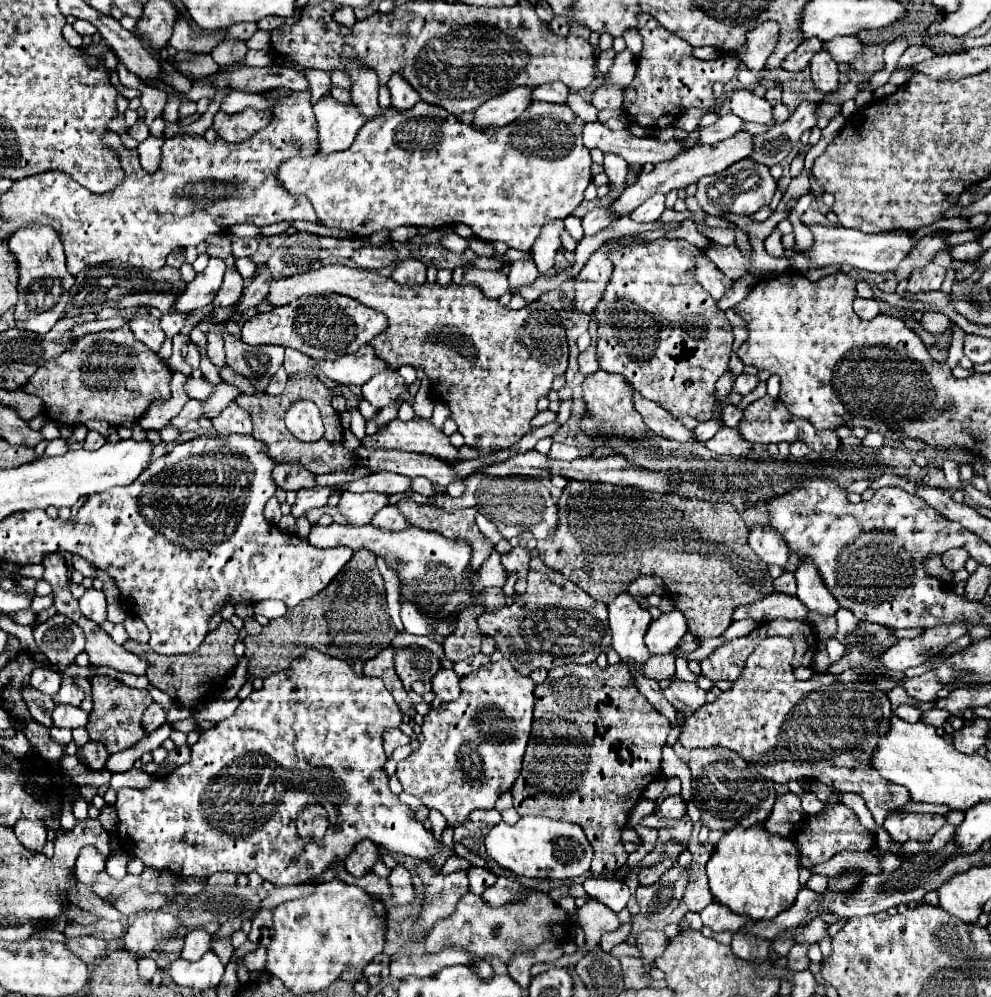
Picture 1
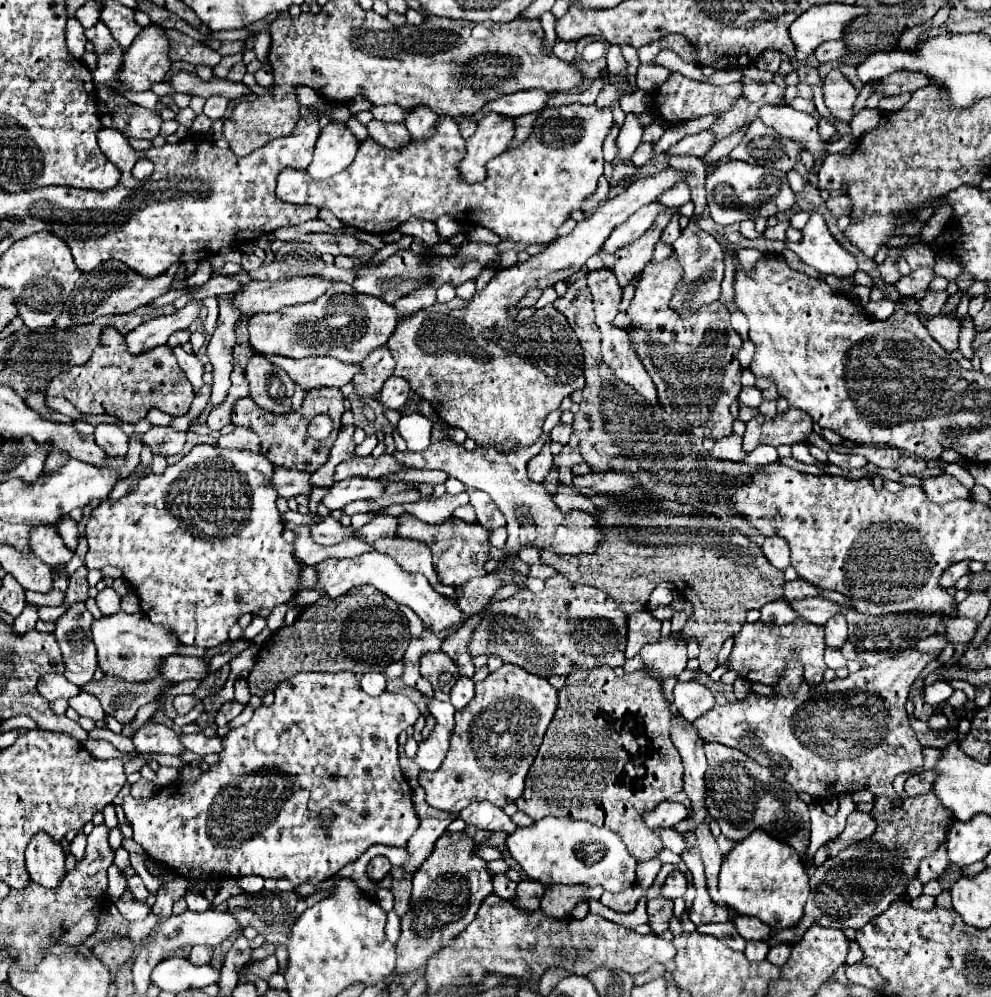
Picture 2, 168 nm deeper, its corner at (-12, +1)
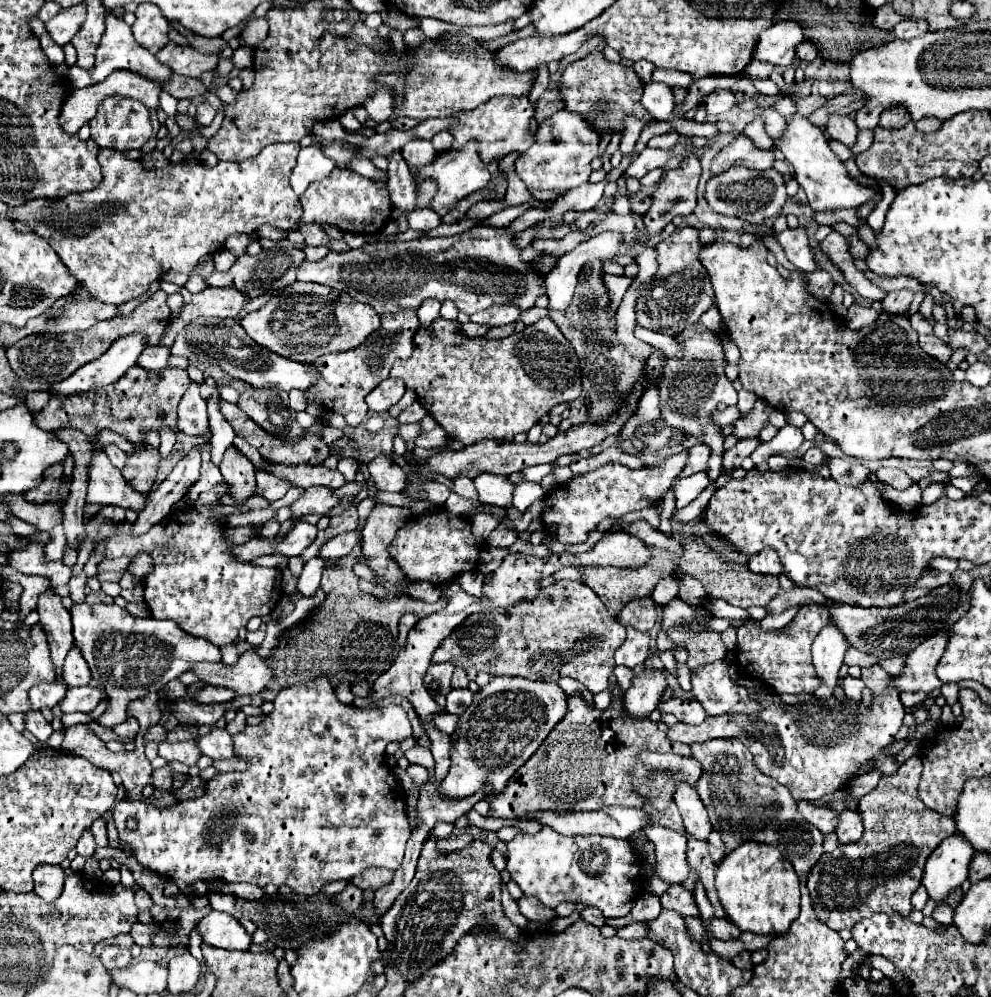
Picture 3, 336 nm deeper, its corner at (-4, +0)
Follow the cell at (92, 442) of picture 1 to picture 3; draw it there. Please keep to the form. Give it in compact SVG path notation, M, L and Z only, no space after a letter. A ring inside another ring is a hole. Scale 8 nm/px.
M110 444L110 446L106 446L106 448L104 448L104 452L106 452L106 456L110 458L110 462L112 462L114 466L118 466L120 470L126 466L126 460L128 460L128 458L126 458L126 454L124 454L118 446Z

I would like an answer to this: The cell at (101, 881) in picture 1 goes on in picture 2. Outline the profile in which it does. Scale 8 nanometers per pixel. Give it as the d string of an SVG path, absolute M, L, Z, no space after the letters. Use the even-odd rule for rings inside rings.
M132 875L132 877L128 877L128 879L126 879L126 887L128 887L128 891L130 891L136 899L140 899L140 901L148 897L148 889L146 889L146 885L142 883L140 875Z

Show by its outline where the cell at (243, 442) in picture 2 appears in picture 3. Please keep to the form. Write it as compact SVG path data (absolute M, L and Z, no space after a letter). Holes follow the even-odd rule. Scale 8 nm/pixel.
M230 446L224 454L224 460L220 464L220 472L224 476L224 482L230 486L228 494L232 496L236 508L240 508L248 498L254 496L254 464L234 446Z

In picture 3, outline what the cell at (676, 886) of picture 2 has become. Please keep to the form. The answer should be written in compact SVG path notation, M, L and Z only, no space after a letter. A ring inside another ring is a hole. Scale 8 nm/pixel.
M672 884L670 890L660 898L660 902L666 910L676 910L682 918L688 918L688 916L698 918L700 916L692 892L686 890L682 884Z

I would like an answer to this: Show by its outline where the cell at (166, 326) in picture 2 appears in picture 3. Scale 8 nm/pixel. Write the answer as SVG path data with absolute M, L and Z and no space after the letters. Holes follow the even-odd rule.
M130 334L120 340L116 340L102 358L82 366L82 370L76 370L70 378L58 382L52 386L54 396L74 396L84 394L94 388L102 388L106 384L114 384L118 378L126 374L130 366L138 360L142 350L146 348L140 334Z

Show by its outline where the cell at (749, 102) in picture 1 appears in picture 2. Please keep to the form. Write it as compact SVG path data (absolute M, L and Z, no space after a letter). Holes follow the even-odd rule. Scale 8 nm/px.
M762 105L758 111L758 119L764 125L772 127L780 137L802 143L804 149L808 149L814 155L814 159L824 157L826 151L840 153L854 141L852 135L846 135L846 137L832 141L832 145L822 143L818 137L816 121L806 113L792 109L790 105Z

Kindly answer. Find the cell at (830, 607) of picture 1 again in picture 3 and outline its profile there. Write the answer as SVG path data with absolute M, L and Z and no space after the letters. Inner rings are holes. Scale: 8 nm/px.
M834 626L822 628L822 632L812 644L814 668L820 678L820 686L814 692L816 698L828 700L834 696L834 688L840 684L838 670L842 666L846 650L848 650L848 642L840 630L836 630Z

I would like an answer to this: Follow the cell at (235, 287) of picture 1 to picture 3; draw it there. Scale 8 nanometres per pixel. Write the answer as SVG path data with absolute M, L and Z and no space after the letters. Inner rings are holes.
M218 396L208 400L208 414L210 414L210 448L212 448L212 462L216 466L220 466L222 462L222 454L226 452L226 448L230 448L234 444L234 430L230 428L230 424L222 418L222 412L218 410Z

